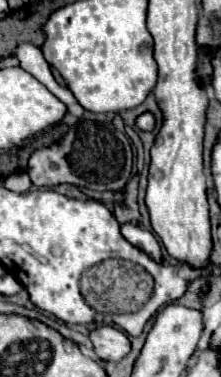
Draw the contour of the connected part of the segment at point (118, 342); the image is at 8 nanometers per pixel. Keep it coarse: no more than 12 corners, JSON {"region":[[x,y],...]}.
{"region":[[99,326],[89,338],[101,360],[121,360],[129,338],[113,326]]}

